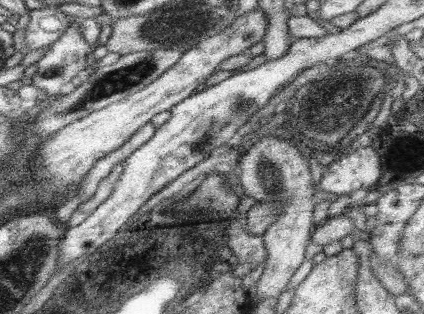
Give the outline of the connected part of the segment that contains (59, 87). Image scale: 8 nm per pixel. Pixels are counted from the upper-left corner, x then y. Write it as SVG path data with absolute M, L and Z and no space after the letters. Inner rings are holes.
M80 16L72 18L71 25L35 63L36 71L30 76L31 84L41 88L46 96L60 95L73 76L83 75L89 44L80 37L78 19Z

